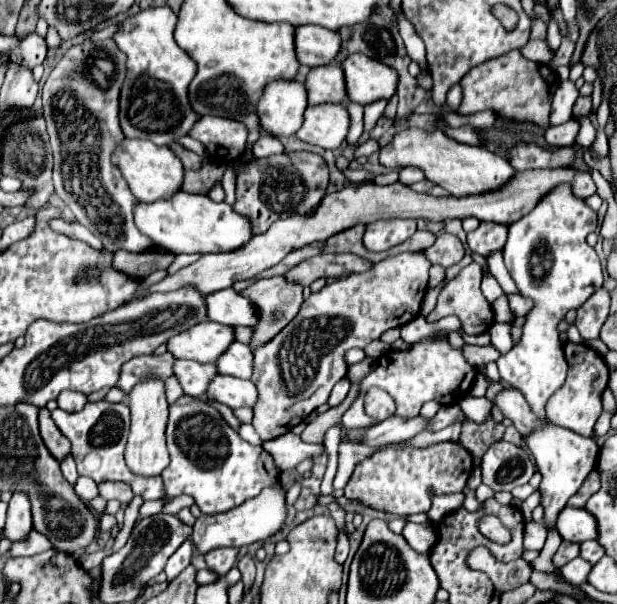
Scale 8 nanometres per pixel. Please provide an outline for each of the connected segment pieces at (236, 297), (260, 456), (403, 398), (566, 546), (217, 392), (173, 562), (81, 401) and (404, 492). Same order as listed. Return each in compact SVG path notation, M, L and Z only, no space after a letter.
M222 289L210 293L206 295L204 301L208 305L208 321L230 327L238 327L238 325L252 327L258 323L258 315L252 303L234 289Z
M182 395L170 405L166 425L166 445L170 465L162 473L168 497L190 495L204 515L230 511L250 497L256 497L264 487L280 483L280 471L272 455L262 447L246 443L222 415L202 399Z
M442 331L430 333L422 341L412 343L406 351L390 349L380 357L380 361L376 361L376 367L360 381L358 397L348 407L348 411L342 415L342 423L348 429L362 429L362 427L374 425L374 421L362 409L362 395L366 393L366 389L370 389L374 385L378 385L380 389L390 393L390 397L396 403L396 413L394 415L398 415L402 419L410 419L410 417L416 417L420 413L420 407L426 401L438 401L440 405L458 403L462 397L468 395L476 373L478 373L478 369L472 367L464 359L462 349L452 347L448 343L446 333L442 333Z
M564 541L564 543L560 545L560 549L556 551L556 555L554 555L554 565L556 565L556 567L562 567L562 565L566 565L568 561L572 561L574 557L578 557L578 553L580 553L580 545Z
M216 375L212 379L212 385L208 385L206 399L224 403L230 409L238 409L238 407L252 407L258 399L258 393L252 381L228 375Z
M184 541L184 545L180 545L180 549L166 563L164 573L168 577L168 583L174 581L180 575L180 571L184 571L190 565L190 559L192 559L192 543Z
M64 391L60 393L60 397L56 399L58 401L58 407L64 409L64 411L80 411L84 405L86 405L88 399L84 393L78 393L78 391Z
M438 443L428 449L390 449L382 447L376 455L362 461L348 485L344 497L358 501L364 507L394 513L394 515L412 515L428 513L432 505L432 495L456 493L466 487L466 481L472 473L472 455L460 443Z

